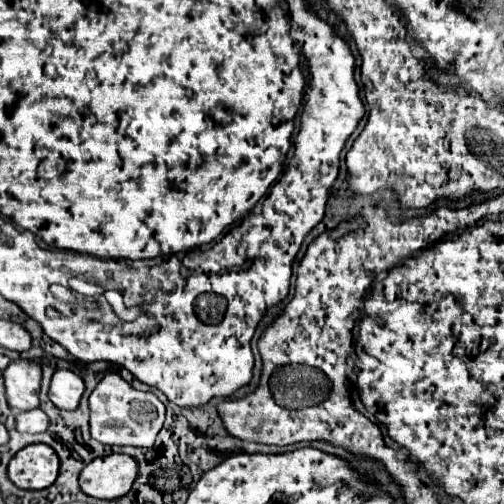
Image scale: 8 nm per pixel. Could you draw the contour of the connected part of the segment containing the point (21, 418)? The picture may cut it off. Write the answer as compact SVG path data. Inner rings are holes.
M37 407L17 413L17 429L23 433L41 433L49 427L49 417Z

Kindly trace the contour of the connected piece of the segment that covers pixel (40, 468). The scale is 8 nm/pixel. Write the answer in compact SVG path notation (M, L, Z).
M33 443L23 447L9 463L9 479L21 489L45 489L59 475L59 457L53 447Z

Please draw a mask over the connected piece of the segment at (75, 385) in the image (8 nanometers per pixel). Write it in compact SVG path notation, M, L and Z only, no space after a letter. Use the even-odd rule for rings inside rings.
M59 369L59 371L55 371L55 375L51 379L49 399L59 409L73 411L73 409L77 409L83 391L85 391L85 383L83 383L83 379L79 375L75 375L73 371Z

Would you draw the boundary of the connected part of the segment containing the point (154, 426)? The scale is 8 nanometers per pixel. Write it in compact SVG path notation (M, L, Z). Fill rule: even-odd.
M117 371L107 373L89 397L91 437L105 445L153 447L165 421L165 405L151 391L133 389Z

